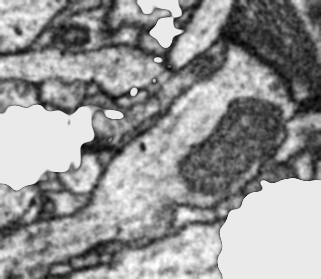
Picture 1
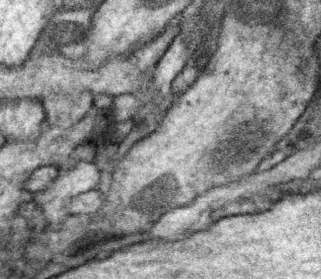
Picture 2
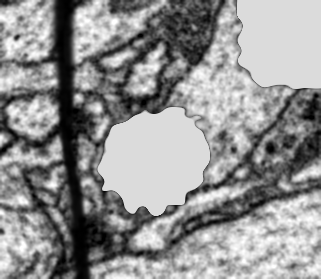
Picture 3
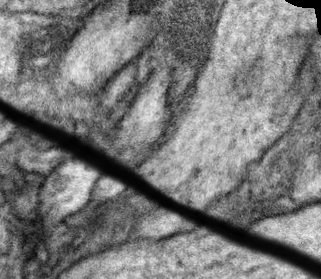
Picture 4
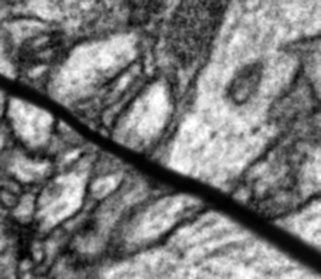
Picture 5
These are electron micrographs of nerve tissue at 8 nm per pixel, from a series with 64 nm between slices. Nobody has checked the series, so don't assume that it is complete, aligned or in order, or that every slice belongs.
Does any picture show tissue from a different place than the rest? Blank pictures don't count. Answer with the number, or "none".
none

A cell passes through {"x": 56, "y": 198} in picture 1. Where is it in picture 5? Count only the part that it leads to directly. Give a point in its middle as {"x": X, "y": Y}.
{"x": 100, "y": 188}

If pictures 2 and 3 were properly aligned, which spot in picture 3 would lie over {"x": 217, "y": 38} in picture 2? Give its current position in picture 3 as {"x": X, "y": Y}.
{"x": 210, "y": 36}

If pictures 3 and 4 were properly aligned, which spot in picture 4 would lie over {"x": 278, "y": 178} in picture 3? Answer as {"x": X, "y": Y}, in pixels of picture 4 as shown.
{"x": 281, "y": 194}

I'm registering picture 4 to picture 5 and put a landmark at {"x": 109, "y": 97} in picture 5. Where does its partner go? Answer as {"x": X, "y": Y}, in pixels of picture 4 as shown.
{"x": 98, "y": 113}

